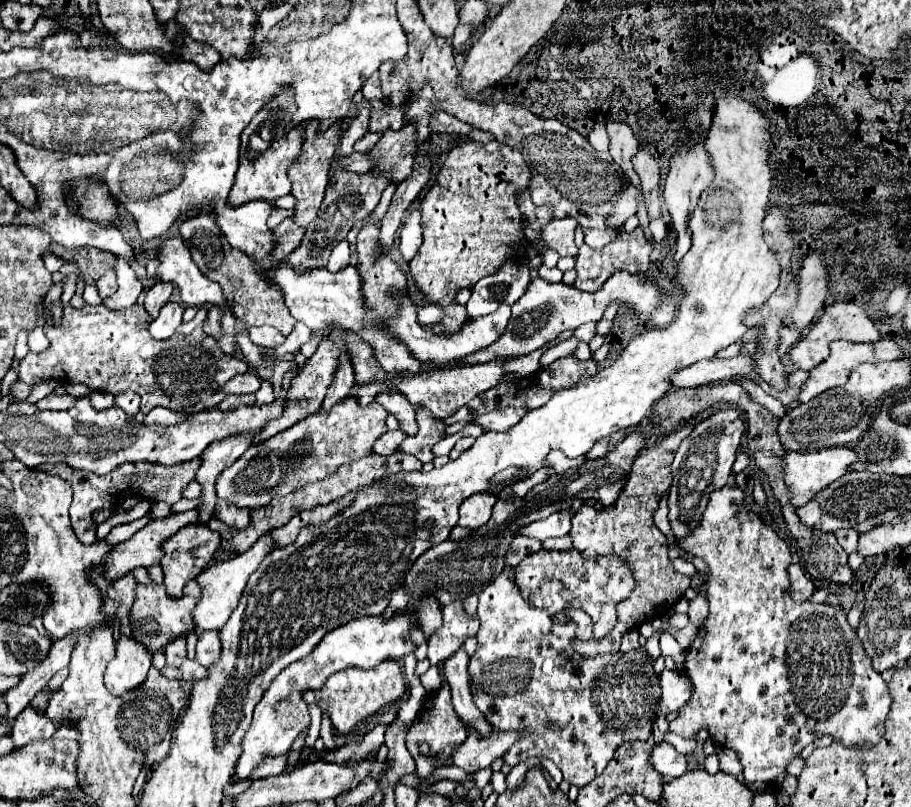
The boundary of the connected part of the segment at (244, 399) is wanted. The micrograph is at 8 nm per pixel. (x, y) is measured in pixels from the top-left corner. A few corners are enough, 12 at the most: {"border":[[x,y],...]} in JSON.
{"border":[[232,394],[218,404],[220,410],[254,406],[254,394]]}

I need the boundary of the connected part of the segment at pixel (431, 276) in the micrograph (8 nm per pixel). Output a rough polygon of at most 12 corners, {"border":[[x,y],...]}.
{"border":[[456,146],[422,202],[410,274],[442,332],[454,298],[524,248],[576,258],[576,219],[528,242],[516,148]]}

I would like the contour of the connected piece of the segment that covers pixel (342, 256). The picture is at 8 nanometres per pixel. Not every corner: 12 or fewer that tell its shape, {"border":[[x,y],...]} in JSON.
{"border":[[348,242],[336,246],[334,258],[328,260],[330,272],[348,266]]}

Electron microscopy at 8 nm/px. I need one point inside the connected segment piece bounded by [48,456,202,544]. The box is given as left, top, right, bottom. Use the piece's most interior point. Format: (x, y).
(152, 482)

